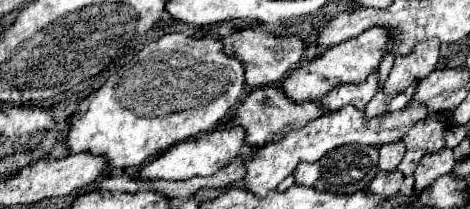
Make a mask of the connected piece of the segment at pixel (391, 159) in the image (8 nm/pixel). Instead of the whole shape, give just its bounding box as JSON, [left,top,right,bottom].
[380,143,406,171]

